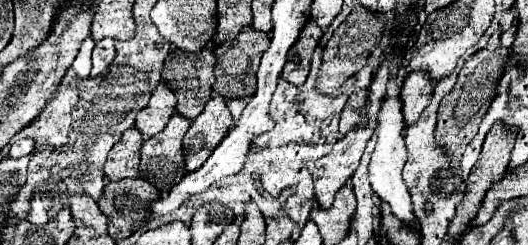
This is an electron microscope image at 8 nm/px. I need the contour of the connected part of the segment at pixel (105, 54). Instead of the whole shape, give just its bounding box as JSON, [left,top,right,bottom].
[91,38,115,78]

